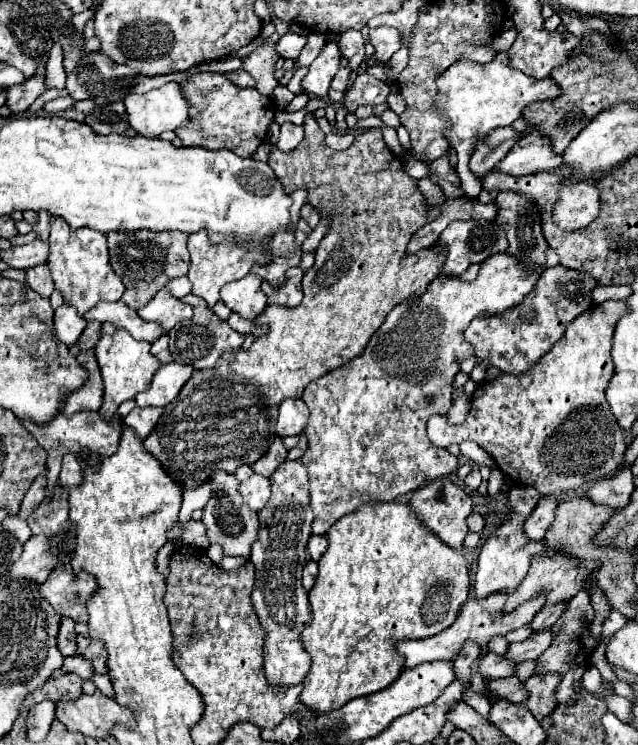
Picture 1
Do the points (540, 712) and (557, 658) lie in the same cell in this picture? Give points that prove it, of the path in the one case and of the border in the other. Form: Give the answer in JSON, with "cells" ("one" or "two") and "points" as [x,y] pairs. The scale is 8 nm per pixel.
{"cells":"two","points":[[535,674],[556,674],[556,676],[558,676],[559,684],[557,685],[555,692],[553,693],[553,697],[555,698],[555,701],[558,704]]}

